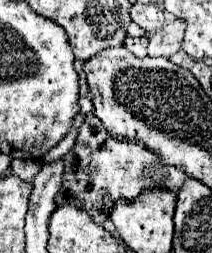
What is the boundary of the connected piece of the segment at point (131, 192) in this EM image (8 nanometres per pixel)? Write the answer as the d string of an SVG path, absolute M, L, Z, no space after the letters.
M93 113L85 115L75 145L63 157L63 163L65 163L63 185L61 191L57 193L55 203L75 205L77 201L77 207L83 207L83 211L87 211L97 225L101 225L109 217L109 209L117 199L133 199L143 189L153 189L153 187L179 191L179 187L187 179L183 171L179 171L175 165L165 165L159 159L159 155L155 155L141 143L113 139Z

